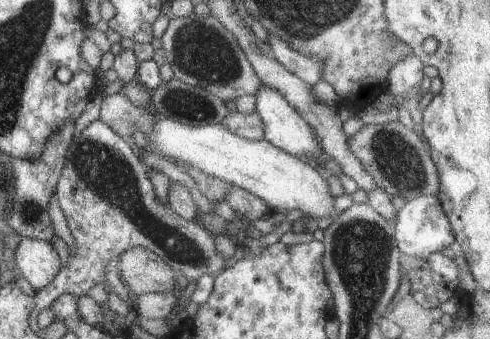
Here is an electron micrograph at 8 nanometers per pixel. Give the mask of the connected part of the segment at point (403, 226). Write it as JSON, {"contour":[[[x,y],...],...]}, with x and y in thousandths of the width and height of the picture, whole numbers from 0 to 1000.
{"contour":[[[888,575],[849,578],[829,593],[804,655],[804,705],[814,743],[859,770],[865,770],[876,746],[898,743],[900,732],[929,714],[920,664]]]}

